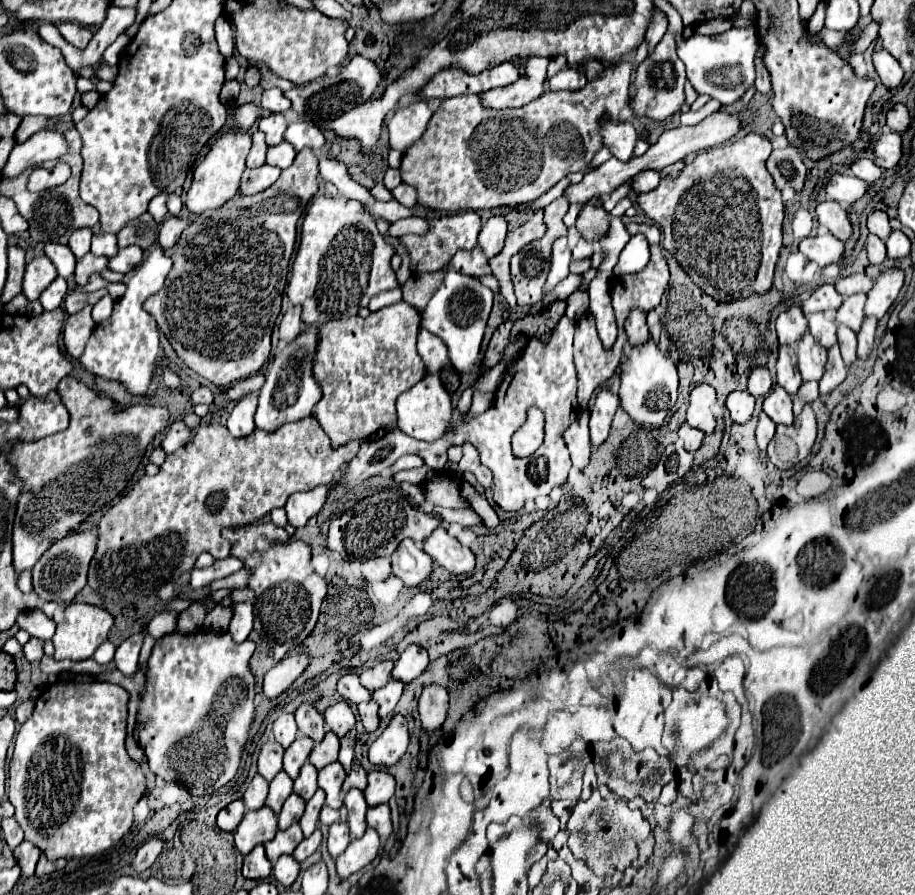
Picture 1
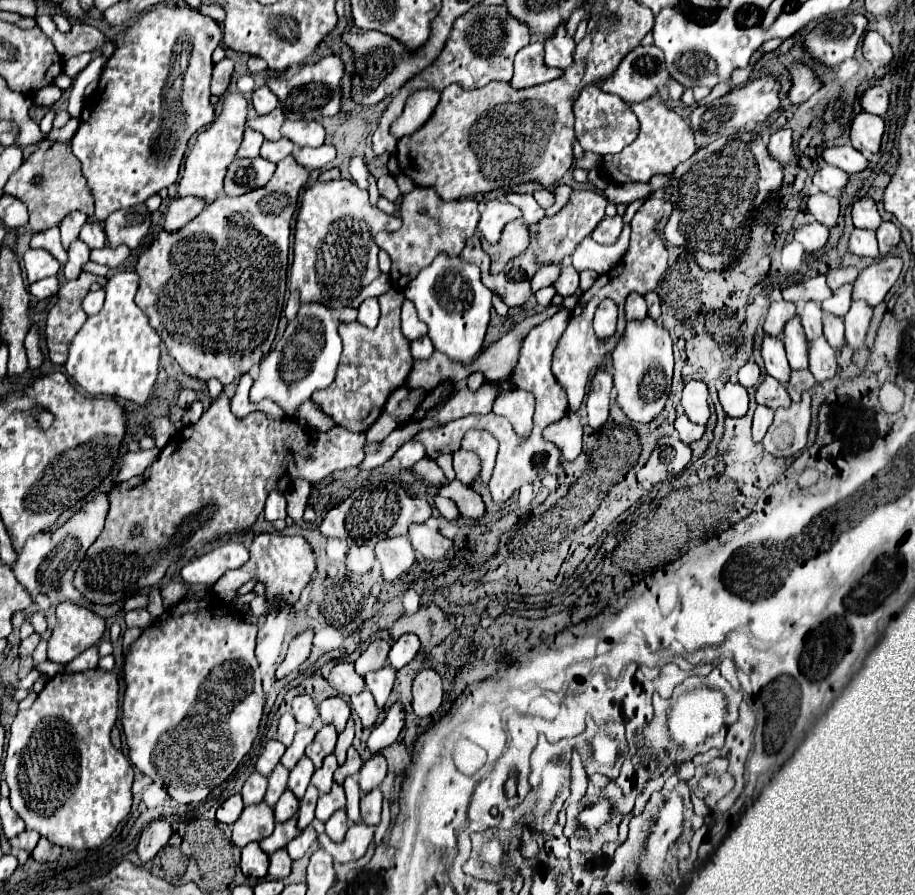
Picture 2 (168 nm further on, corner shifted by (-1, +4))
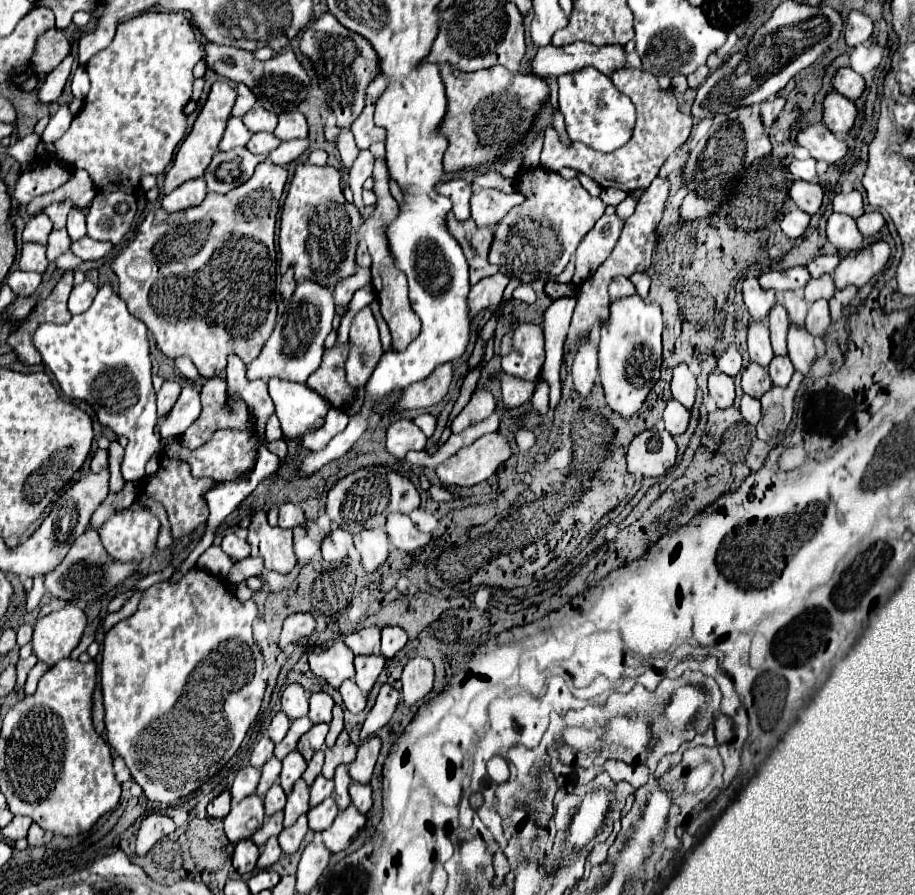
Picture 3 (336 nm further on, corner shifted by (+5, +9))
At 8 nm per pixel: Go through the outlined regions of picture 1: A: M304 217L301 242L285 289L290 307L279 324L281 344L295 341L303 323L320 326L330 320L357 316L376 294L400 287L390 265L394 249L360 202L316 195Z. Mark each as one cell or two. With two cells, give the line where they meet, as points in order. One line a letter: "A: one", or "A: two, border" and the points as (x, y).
A: two, border (290, 305), (294, 304), (299, 307), (302, 323)

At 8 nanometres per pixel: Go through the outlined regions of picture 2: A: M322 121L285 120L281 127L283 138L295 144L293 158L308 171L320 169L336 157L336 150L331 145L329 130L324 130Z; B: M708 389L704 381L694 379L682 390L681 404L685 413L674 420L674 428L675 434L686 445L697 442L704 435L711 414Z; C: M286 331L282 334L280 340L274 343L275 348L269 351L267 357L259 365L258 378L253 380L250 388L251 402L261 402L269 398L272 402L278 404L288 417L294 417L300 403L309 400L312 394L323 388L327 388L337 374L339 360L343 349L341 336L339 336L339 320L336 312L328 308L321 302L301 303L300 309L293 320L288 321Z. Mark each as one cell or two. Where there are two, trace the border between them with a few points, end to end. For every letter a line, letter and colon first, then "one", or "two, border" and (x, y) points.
A: two, border (327, 141), (317, 146), (304, 145), (296, 148)
B: two, border (685, 412), (689, 419), (704, 426)
C: one

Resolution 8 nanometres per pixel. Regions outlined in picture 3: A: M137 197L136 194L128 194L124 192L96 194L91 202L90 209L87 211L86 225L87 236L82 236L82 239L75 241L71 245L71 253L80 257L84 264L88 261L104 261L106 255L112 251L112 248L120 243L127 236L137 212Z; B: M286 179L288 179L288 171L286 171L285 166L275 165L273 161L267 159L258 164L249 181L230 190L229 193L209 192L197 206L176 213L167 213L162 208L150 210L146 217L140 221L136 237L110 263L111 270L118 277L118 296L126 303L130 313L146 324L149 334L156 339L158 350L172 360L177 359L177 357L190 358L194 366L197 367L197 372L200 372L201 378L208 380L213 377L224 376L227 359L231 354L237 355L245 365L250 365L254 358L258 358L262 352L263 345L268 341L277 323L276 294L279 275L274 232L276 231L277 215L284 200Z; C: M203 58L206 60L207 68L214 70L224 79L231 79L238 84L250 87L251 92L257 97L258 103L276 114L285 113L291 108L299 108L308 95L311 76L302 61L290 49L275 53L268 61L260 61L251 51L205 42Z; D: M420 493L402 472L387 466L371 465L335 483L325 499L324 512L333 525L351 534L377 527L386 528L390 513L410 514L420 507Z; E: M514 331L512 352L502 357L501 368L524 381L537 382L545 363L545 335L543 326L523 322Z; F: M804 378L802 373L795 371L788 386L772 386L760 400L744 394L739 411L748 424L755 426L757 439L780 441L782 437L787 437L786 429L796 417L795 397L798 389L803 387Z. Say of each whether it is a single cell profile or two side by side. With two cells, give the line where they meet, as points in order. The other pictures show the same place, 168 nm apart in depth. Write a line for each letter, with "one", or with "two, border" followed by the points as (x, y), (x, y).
A: two, border (87, 236), (96, 240), (109, 241), (114, 245)
B: one
C: one
D: one
E: one
F: two, border (760, 400), (761, 416), (754, 425)

